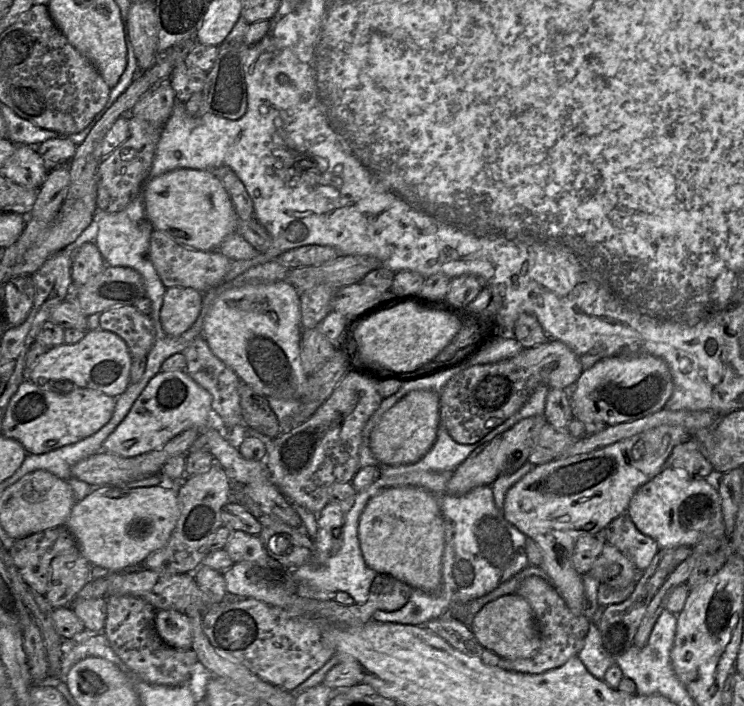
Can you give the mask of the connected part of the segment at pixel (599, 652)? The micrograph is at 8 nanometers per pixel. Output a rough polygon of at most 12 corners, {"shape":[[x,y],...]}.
{"shape":[[590,602],[584,608],[589,630],[577,656],[592,676],[603,680],[614,661],[603,648]]}

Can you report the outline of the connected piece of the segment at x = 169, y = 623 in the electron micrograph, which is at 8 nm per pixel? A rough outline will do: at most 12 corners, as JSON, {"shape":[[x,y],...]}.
{"shape":[[157,610],[155,627],[168,645],[191,649],[192,625],[176,610]]}

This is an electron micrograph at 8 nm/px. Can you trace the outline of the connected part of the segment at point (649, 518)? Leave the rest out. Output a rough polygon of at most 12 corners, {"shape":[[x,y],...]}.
{"shape":[[671,467],[626,514],[660,548],[726,537],[714,481]]}

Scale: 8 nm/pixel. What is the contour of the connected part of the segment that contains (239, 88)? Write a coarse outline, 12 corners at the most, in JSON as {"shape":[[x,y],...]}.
{"shape":[[224,41],[202,91],[207,111],[247,109],[244,42]]}

